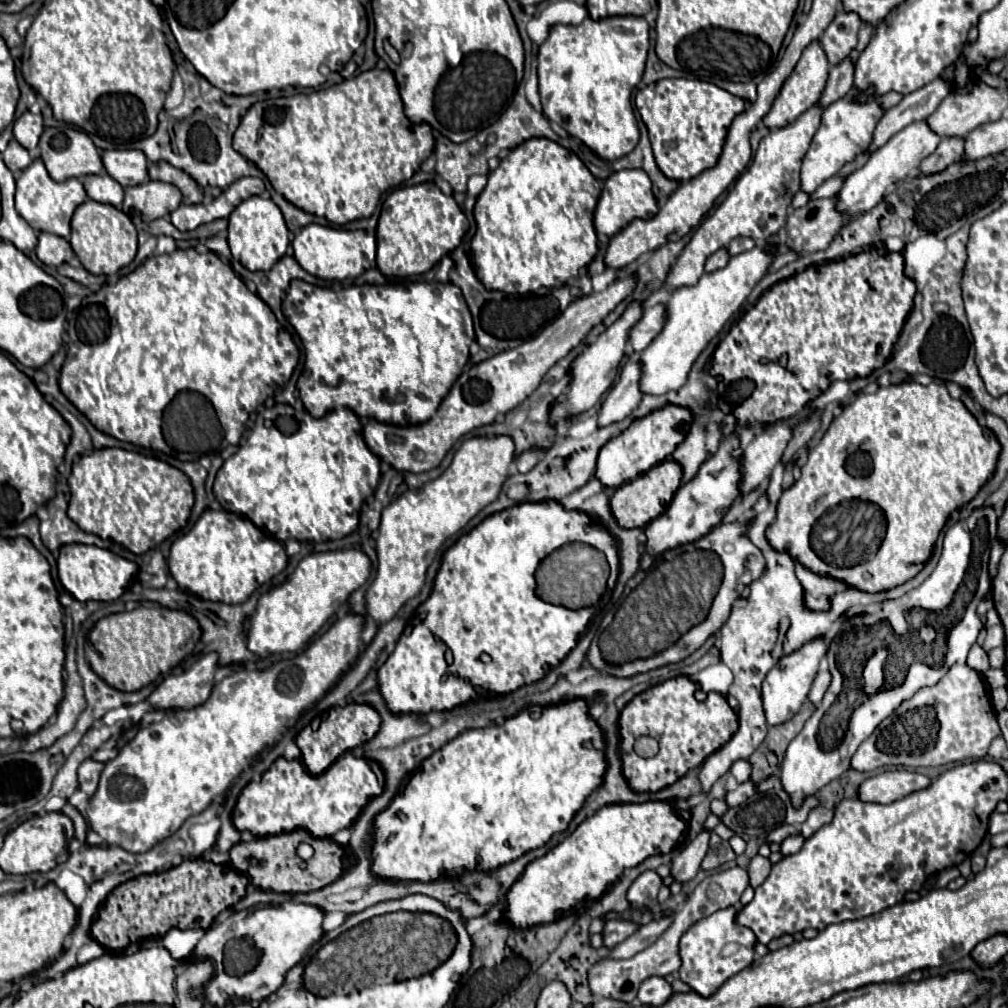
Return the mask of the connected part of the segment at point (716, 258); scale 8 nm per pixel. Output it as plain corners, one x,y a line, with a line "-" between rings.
718,249
714,255
710,255
710,257
708,257
704,271
708,271
708,273
710,273
710,271
716,271
716,269
722,269
722,267
726,267
728,259
730,259
730,255
726,253
726,249

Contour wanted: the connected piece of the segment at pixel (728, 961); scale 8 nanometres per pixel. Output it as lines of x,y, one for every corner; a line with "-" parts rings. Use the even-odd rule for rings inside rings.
736,907
718,909
716,913
696,921
680,939
678,947
682,965
678,969
678,975
686,985
692,987
692,991
702,997
710,997
712,993
716,993
726,979
740,973
754,961
756,935
748,927
738,925
736,915

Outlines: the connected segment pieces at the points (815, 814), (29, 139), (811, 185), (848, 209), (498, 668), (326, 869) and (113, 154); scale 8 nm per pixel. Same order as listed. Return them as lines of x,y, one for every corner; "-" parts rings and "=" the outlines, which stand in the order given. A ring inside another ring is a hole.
814,807
814,809
810,811
810,815
808,815
808,819
806,819
806,821
802,823
802,827
800,827
804,839
812,837
822,825
830,823
832,817
834,817
834,813
832,813
830,809
826,809
826,807
=
26,111
24,115
20,115
13,122
13,138
26,147
28,151
34,151
38,147
38,139
44,131
42,125
42,115
32,115
30,111
=
852,89
842,101
836,101
830,105
830,109
824,109
822,113
822,123
818,131
814,133
814,139
810,143
810,149
804,157
802,171
800,171
800,189
804,193
812,193
818,185
822,185
826,179
836,175
842,165
852,161
858,153
870,145
870,137
874,133
874,125
878,123
878,117
882,115
882,107
876,103
872,97
872,89
866,93
868,101
866,103
854,103
852,99
856,97
856,89
=
916,121
914,125
908,125
906,129
898,131
882,149
878,149
878,151
874,151
870,155
870,159
866,161
864,167
856,169
854,173
850,173
844,179
840,191
836,193
834,209
838,213
842,213
842,217
846,221
854,221
862,213
870,211
872,207
876,207
884,199
884,195
886,195
884,191
890,185
902,181
902,179
906,179
910,175
916,175
922,159
932,155
936,151
938,143
940,143
940,137
936,133
930,133
930,129
928,129
928,125
924,121
=
554,501
516,503
500,513
486,517
470,533
462,535
444,555
444,561
436,573
430,597
418,607
420,621
396,643
394,653
378,669
380,693
394,713
426,713
452,709
460,703
476,699
486,693
504,695
518,689
524,683
542,679
552,667
556,667
578,643
578,637
588,627
594,607
568,609
552,605
536,595
534,571
540,561
566,543
590,543
606,553
610,567
618,567
618,543
596,521
582,511
554,513
-
446,653
452,653
452,667
-
486,653
488,659
480,655
=
294,831
294,833
280,833
262,837
250,843
238,843
230,851
230,863
234,869
248,873
252,885
258,885
266,891
278,891
278,893
304,893
304,891
316,891
332,881
336,881
344,871
344,861
348,859
348,851
344,845
332,841
330,837
312,837
306,831
-
300,843
308,843
314,849
312,859
302,859
296,855
296,849
=
104,151
102,153
102,163
112,179
116,179
122,187
130,185
140,185
146,181
148,171
146,171
146,155
142,151

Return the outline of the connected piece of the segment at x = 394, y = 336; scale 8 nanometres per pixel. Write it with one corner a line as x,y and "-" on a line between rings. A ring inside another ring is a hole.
292,281
290,289
286,293
286,299
282,303
282,311
286,315
286,319
292,323
292,327
296,329
302,345
304,345
304,353
306,353
306,363
304,363
304,373
298,379
298,391
300,391
300,399
306,407
306,411
312,417
322,417
328,411
334,411
336,407
348,407
352,409
358,417
372,417
376,421
382,423
390,423
390,425
404,425
404,415
408,417
408,421
412,425
416,423
424,423
428,421
442,397
450,391
450,385
458,379
458,375
462,373
462,367
467,364
469,359
470,343
475,339
474,325
471,312
466,301
463,298
461,290
451,282
440,283
432,282
414,282
410,285
356,285
352,284
349,287
342,287
335,291
329,288
316,287
310,285
306,281

